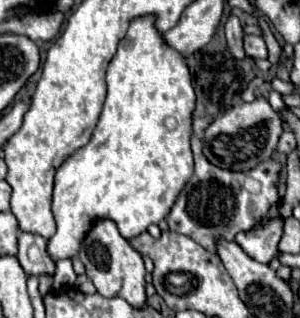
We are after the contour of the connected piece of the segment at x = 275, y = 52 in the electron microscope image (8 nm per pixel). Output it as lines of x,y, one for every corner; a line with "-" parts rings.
263,19
259,21
259,25
261,25
263,33
265,33
263,37
265,37
265,43
267,43
267,49
269,49
269,61
271,61
271,65
279,65
281,63
281,45
275,41
269,25

